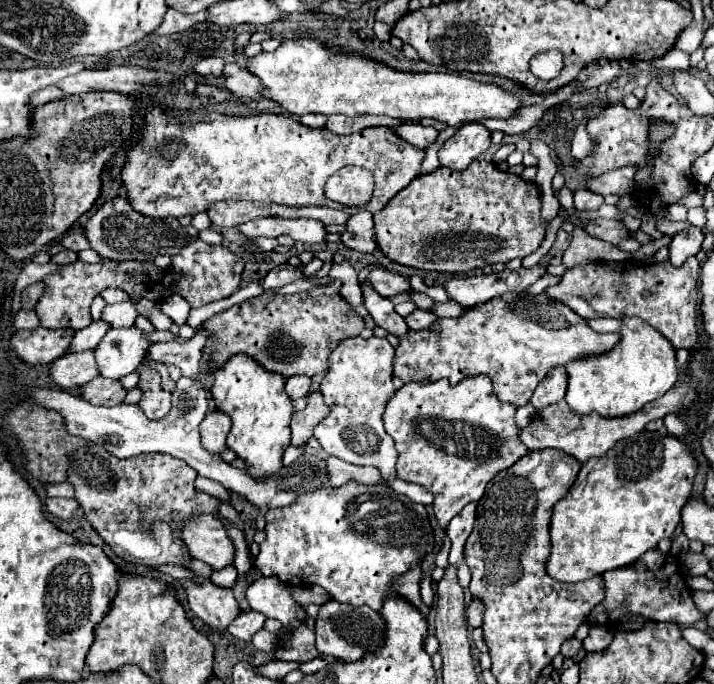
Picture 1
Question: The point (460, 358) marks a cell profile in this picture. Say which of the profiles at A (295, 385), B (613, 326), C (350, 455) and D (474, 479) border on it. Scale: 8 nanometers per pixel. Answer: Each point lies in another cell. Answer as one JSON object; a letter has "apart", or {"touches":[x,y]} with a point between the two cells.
{"A":"apart","B":{"touches":[599,332]},"C":{"touches":[393,362]},"D":{"touches":[465,378]}}

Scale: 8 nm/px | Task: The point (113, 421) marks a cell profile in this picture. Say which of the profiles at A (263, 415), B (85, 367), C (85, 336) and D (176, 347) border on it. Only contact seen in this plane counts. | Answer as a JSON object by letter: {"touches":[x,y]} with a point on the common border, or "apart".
{"A":{"touches":[263,476]},"B":{"touches":[67,390]},"C":"apart","D":{"touches":[189,376]}}

